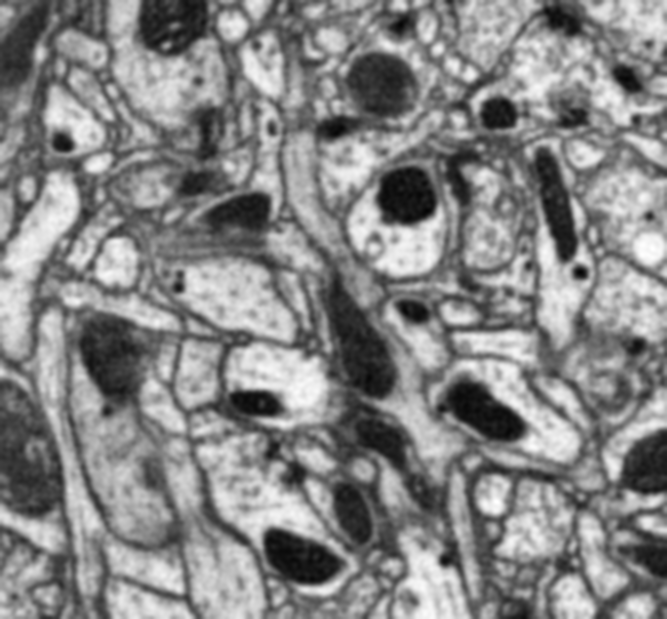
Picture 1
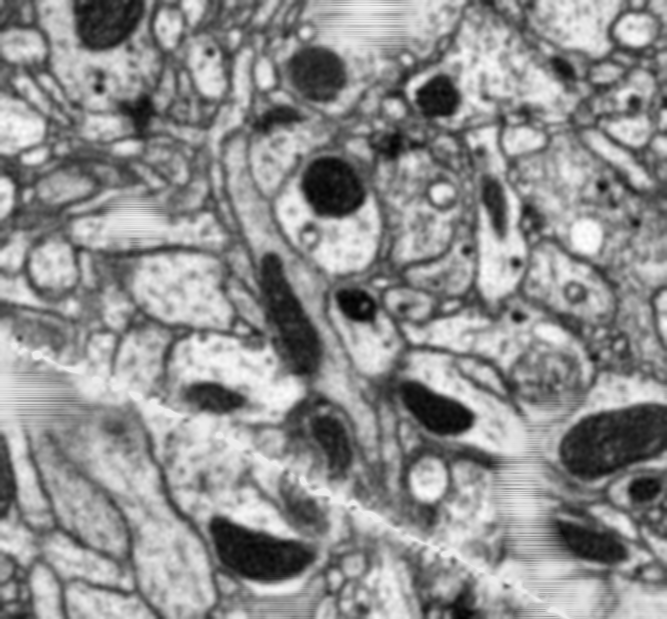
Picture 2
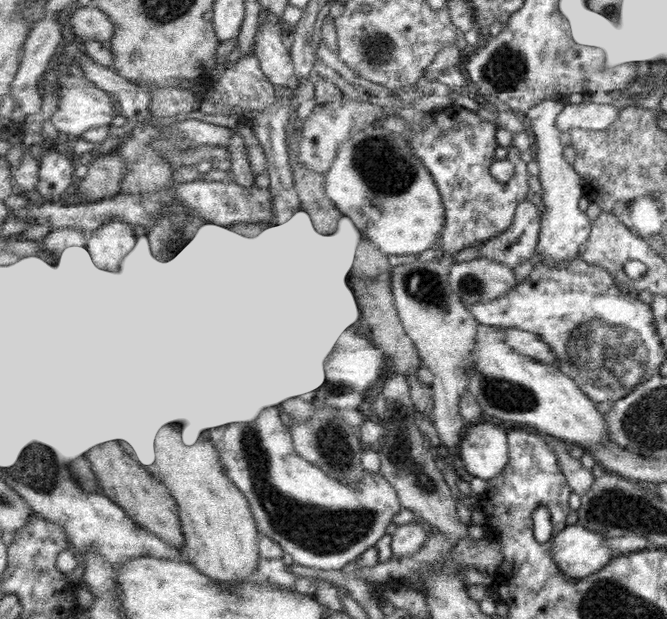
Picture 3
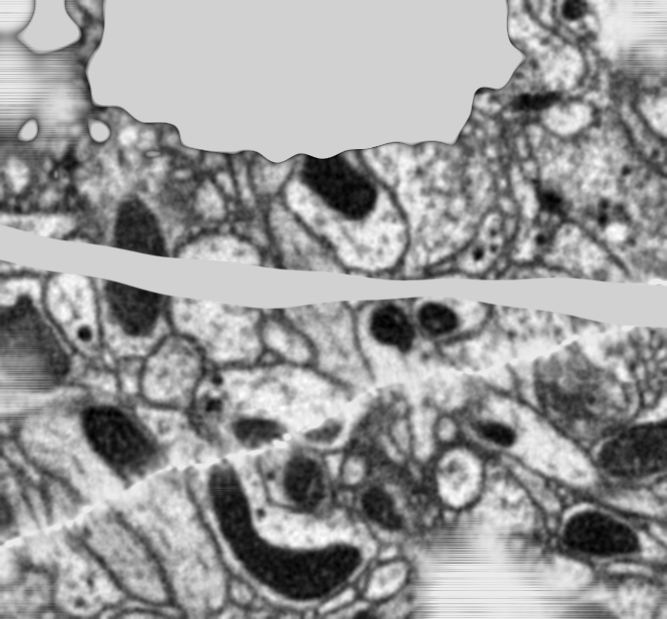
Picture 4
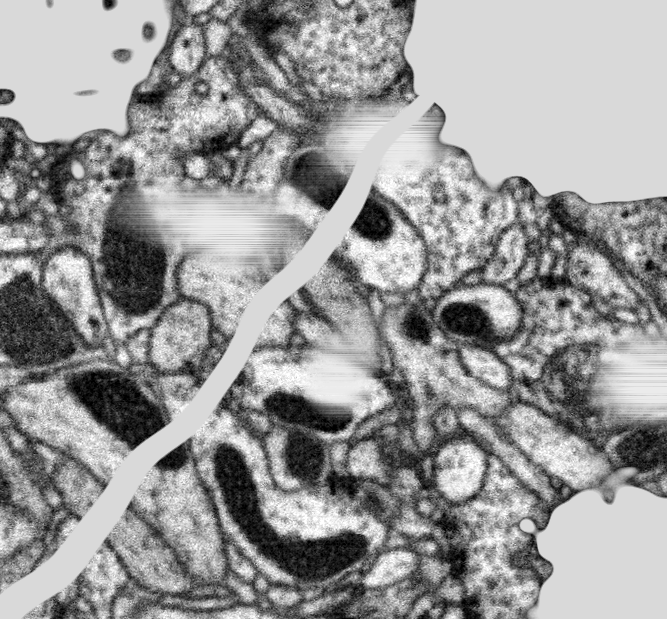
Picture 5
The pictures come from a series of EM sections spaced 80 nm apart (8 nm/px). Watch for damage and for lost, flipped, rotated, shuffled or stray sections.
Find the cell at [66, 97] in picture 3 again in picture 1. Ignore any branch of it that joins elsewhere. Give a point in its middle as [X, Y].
[71, 130]

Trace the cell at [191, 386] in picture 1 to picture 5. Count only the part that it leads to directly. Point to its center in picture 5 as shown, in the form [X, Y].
[178, 345]

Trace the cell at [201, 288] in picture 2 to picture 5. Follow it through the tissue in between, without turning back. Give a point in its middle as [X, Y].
[227, 276]

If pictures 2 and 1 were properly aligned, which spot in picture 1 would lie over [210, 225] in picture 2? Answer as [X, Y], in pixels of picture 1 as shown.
[274, 235]

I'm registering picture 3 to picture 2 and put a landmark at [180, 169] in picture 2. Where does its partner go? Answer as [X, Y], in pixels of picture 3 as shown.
[240, 145]

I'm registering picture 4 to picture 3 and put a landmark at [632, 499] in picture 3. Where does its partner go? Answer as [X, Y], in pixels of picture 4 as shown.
[609, 528]

